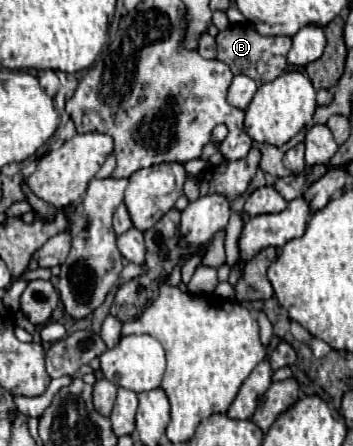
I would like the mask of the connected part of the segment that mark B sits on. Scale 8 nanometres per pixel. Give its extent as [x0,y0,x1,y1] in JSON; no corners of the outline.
[217,25,291,83]

